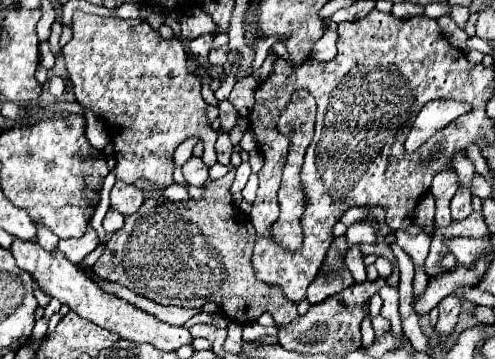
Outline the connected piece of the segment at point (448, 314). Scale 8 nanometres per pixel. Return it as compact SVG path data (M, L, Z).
M454 294L446 296L446 298L438 304L438 310L440 310L440 318L438 318L438 324L436 324L434 332L436 332L438 342L446 342L448 336L454 332L454 326L456 326L456 322L458 322L460 298L454 296Z

